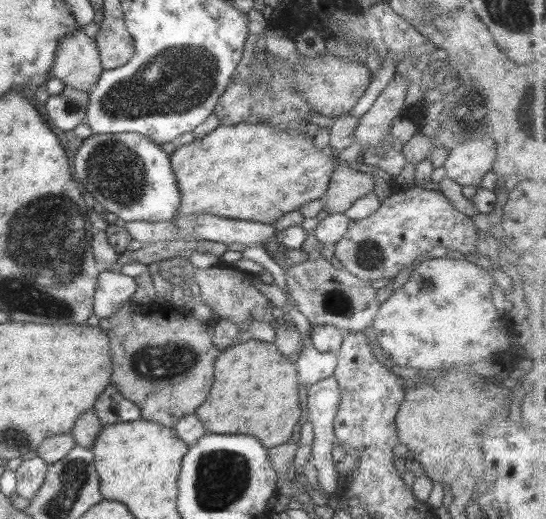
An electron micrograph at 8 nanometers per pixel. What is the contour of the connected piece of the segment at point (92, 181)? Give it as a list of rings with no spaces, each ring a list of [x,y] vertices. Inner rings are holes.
[[[134,133],[91,135],[73,156],[73,178],[85,186],[90,204],[124,222],[170,222],[179,204],[179,189],[169,154],[149,138]]]

